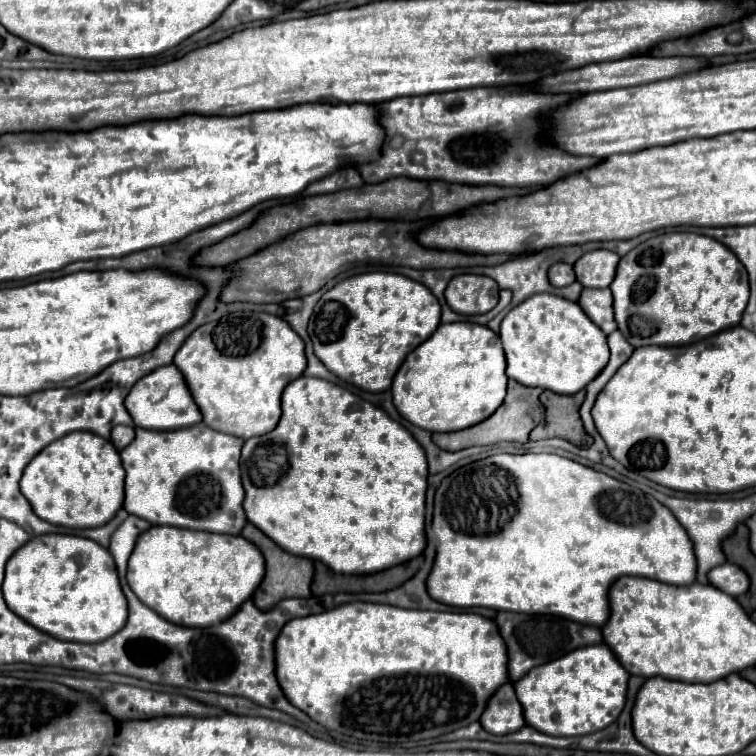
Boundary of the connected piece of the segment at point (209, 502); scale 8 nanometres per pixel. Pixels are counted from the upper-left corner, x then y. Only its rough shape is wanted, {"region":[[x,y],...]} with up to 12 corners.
{"region":[[135,427],[125,511],[239,535],[245,441]]}

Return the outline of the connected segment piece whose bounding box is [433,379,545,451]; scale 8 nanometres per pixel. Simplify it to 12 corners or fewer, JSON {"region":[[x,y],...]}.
{"region":[[511,379],[489,419],[457,433],[433,433],[445,451],[525,443],[545,419],[541,389]]}

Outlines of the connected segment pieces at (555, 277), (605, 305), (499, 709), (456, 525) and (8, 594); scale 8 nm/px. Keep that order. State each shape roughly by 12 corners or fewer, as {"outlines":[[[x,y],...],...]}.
{"outlines":[[[557,263],[549,269],[553,287],[567,287],[575,281],[573,265]],[[583,289],[579,305],[605,335],[617,329],[609,289]],[[511,683],[487,701],[479,717],[493,735],[507,735],[525,725]],[[551,453],[447,475],[431,599],[601,627],[691,585],[651,495]],[[37,535],[5,567],[7,607],[63,641],[127,621],[111,553]]]}

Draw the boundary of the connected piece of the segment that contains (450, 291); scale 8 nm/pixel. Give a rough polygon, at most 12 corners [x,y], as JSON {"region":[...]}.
{"region":[[455,275],[445,299],[455,313],[497,305],[499,287],[485,275]]}

